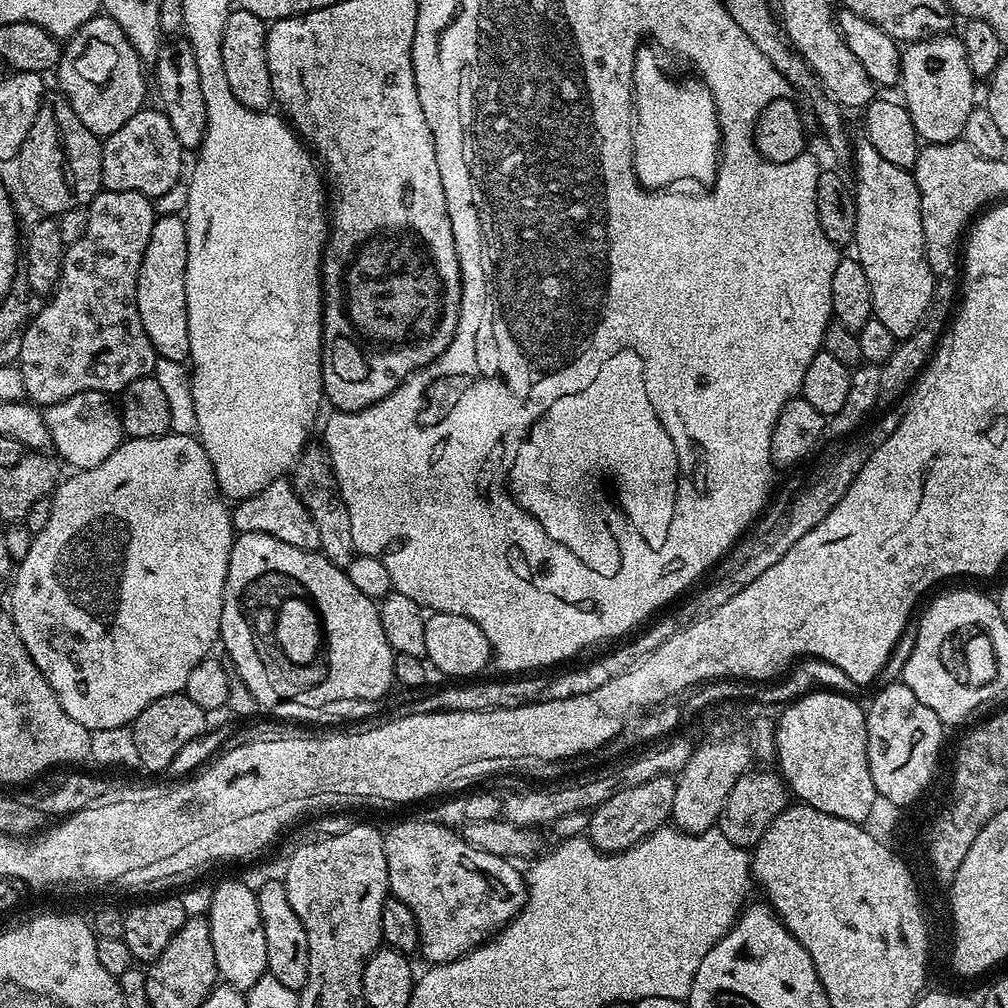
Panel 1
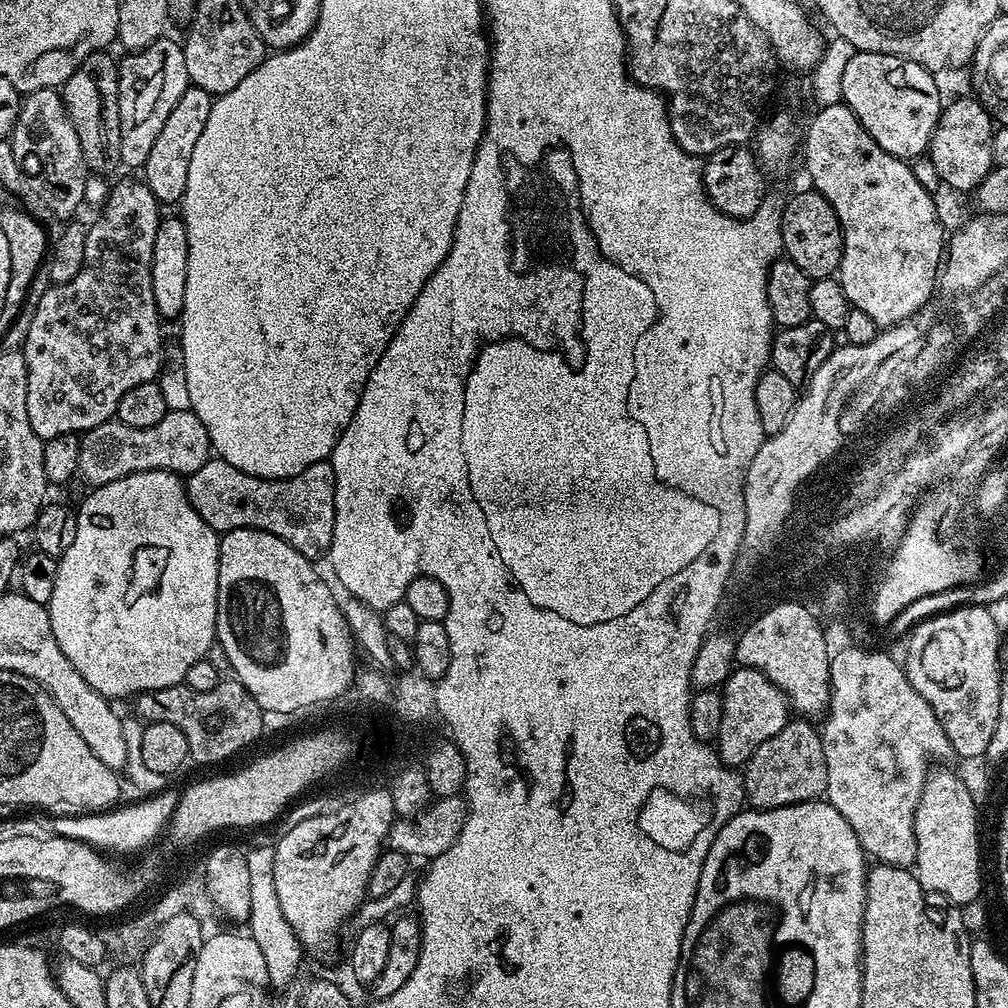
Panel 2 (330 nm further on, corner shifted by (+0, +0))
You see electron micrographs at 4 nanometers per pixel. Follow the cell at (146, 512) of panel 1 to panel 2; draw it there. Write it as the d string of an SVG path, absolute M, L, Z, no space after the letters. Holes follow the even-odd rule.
M146 470L145 472L131 472L128 476L118 478L114 482L93 487L92 492L80 508L75 509L76 529L74 543L66 549L56 562L58 578L54 578L54 594L50 594L48 603L48 617L50 630L54 630L54 638L58 646L62 646L62 654L70 658L70 666L86 678L86 682L98 694L109 698L115 696L129 696L135 698L141 692L153 692L169 688L175 684L183 684L186 670L194 666L194 662L205 659L216 640L216 603L218 602L218 554L220 553L220 536L194 510L188 500L188 490L185 481L177 473L166 470Z

